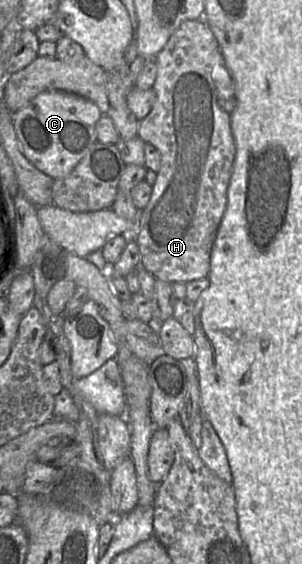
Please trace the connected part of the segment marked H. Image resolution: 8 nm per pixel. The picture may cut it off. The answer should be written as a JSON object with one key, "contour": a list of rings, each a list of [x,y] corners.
{"contour":[[[203,19],[187,20],[170,36],[162,50],[155,56],[154,62],[157,66],[157,75],[152,89],[155,92],[155,103],[149,114],[139,121],[138,136],[144,142],[156,147],[161,155],[161,166],[157,173],[155,184],[152,187],[151,198],[140,212],[140,222],[138,230],[133,231],[129,237],[135,240],[141,254],[141,266],[145,268],[156,279],[168,283],[186,283],[193,280],[208,278],[210,270],[211,249],[216,238],[217,230],[223,217],[227,205],[227,189],[233,170],[233,163],[236,155],[236,145],[231,131],[230,114],[224,112],[218,105],[217,91],[213,81],[213,67],[215,65],[225,65],[217,39],[209,26]]]}

